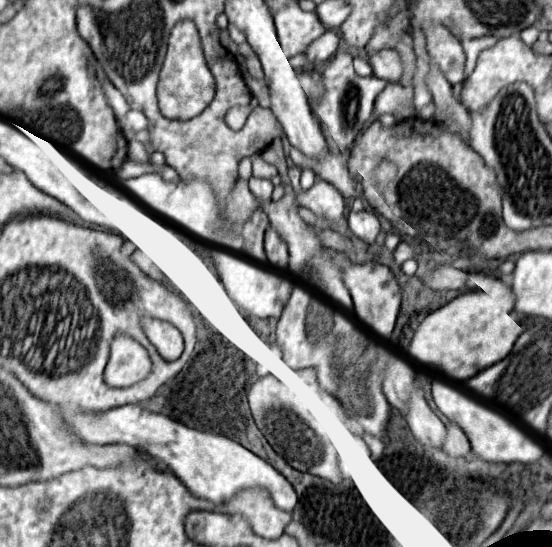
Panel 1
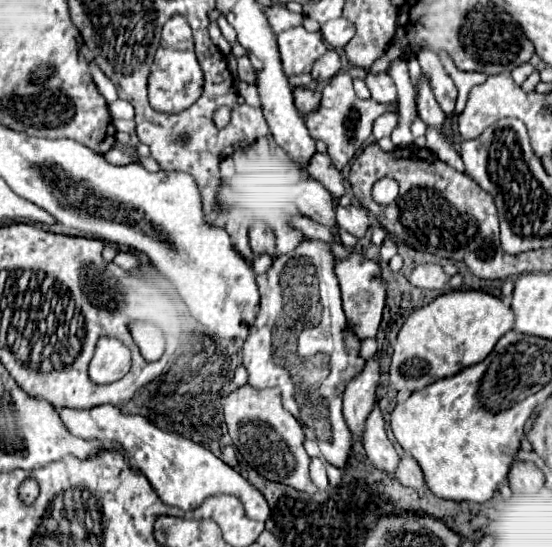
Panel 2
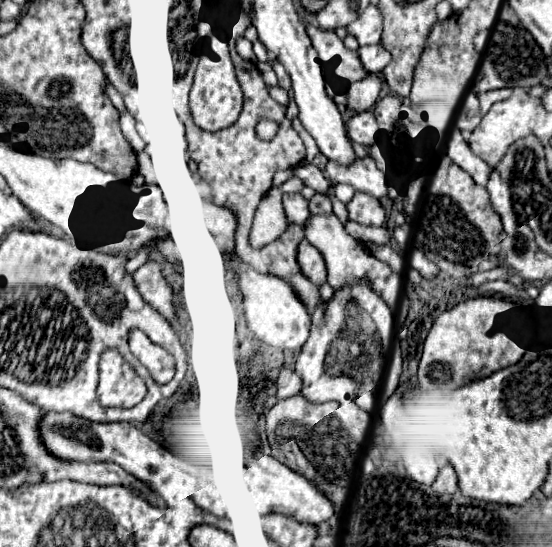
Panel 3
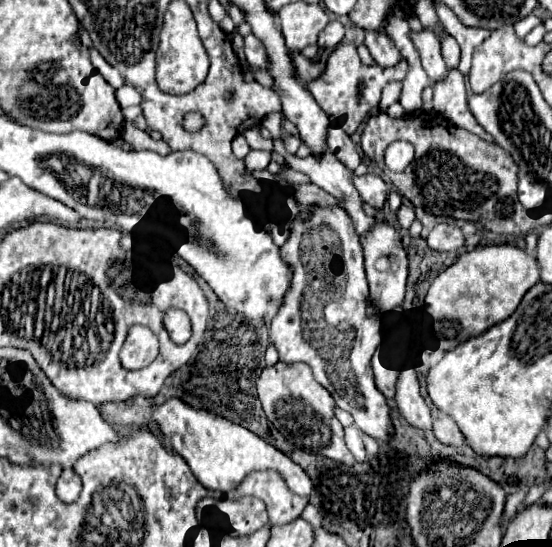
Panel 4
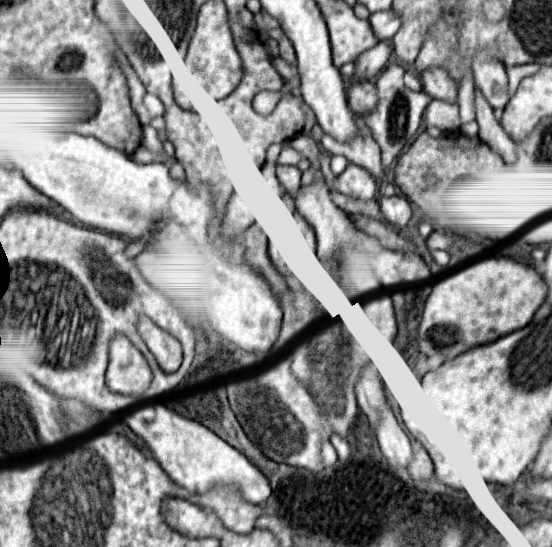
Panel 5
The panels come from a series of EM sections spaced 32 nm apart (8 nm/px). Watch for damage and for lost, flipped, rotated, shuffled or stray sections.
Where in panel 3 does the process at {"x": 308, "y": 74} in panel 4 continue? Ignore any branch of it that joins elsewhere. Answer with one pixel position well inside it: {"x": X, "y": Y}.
{"x": 363, "y": 129}

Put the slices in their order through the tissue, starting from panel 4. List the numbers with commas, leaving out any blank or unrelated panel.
4, 2, 1, 5, 3

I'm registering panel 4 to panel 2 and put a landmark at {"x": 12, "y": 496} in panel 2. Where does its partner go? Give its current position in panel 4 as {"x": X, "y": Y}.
{"x": 53, "y": 492}

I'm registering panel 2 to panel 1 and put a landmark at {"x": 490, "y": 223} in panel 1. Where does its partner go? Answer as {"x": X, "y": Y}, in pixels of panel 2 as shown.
{"x": 488, "y": 244}

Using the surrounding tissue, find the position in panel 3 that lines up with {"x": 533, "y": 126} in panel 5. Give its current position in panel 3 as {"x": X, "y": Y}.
{"x": 504, "y": 146}

